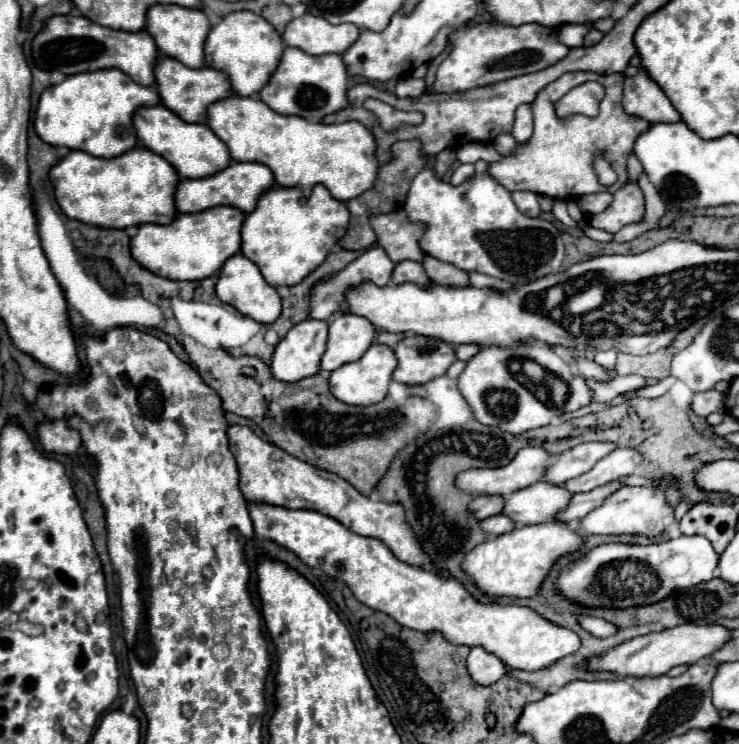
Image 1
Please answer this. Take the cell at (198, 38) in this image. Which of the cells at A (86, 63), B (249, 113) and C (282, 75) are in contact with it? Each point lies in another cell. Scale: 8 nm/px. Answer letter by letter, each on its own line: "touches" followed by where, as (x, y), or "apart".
A: touches (155, 41)
B: apart
C: apart

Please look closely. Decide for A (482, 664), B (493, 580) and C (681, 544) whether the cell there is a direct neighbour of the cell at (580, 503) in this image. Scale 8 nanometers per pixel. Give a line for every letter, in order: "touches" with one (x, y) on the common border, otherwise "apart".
A: apart
B: touches (564, 522)
C: apart

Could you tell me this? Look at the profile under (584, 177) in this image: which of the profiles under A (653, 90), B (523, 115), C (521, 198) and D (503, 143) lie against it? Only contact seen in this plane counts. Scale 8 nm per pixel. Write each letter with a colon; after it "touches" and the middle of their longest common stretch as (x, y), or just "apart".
A: touches (623, 107)
B: touches (532, 128)
C: touches (524, 190)
D: touches (511, 153)

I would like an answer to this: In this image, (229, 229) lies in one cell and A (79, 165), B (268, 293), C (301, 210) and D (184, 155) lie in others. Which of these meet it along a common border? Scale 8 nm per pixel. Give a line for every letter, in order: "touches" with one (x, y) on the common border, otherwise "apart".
A: touches (159, 224)
B: touches (226, 260)
C: touches (240, 233)
D: apart

